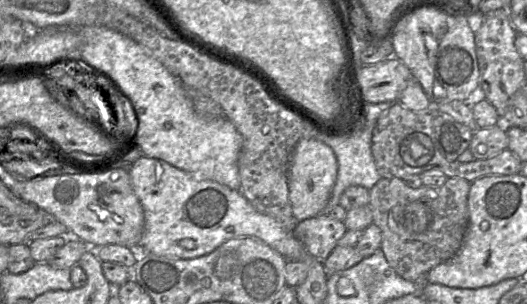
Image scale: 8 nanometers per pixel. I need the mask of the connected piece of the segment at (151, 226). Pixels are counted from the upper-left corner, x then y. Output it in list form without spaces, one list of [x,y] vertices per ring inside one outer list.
[[[142,156],[128,170],[132,189],[144,212],[144,230],[139,249],[145,253],[171,258],[193,259],[211,253],[224,242],[237,237],[256,237],[282,255],[286,261],[302,260],[309,255],[294,235],[274,218],[257,211],[238,191],[227,186],[198,178],[167,162]]]

